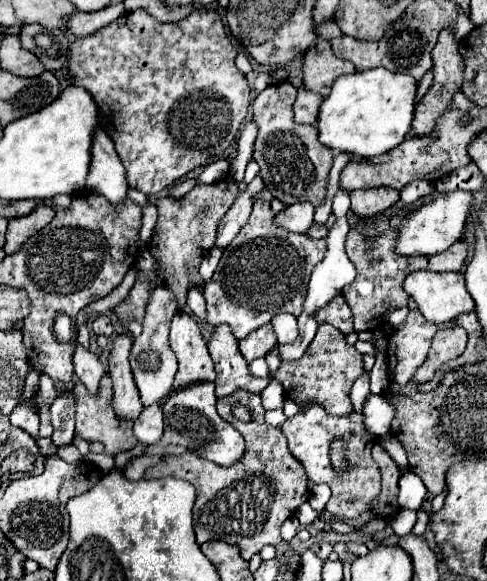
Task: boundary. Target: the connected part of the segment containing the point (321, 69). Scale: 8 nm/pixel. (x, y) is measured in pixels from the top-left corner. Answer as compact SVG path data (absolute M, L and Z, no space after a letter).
M318 40L304 54L304 78L302 78L304 86L320 96L328 96L338 76L354 74L354 72L356 68L352 62L334 56L328 40Z

